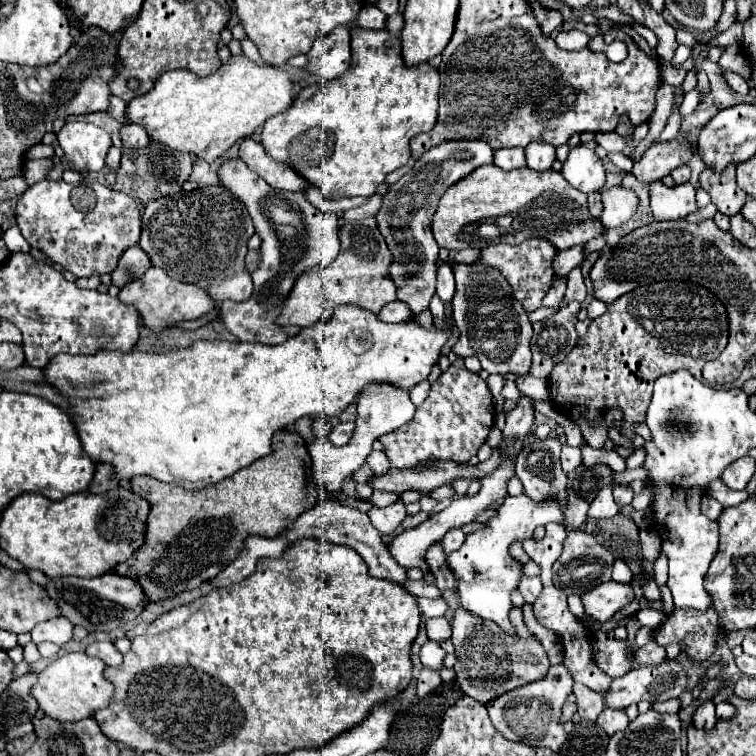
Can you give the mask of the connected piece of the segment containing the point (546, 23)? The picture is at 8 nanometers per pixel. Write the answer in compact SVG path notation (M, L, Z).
M549 10L547 16L545 16L545 20L539 24L539 28L541 28L541 32L543 32L545 38L551 38L551 36L553 36L553 30L555 30L557 26L561 26L561 22L563 22L561 12L559 12L559 10Z

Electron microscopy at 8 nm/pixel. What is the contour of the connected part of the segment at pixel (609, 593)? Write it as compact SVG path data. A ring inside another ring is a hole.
M613 580L603 582L593 590L581 594L585 614L597 622L611 620L613 614L627 606L633 598L633 588L629 584L619 584Z

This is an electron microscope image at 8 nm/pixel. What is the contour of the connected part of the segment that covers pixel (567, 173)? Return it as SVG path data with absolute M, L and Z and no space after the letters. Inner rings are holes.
M577 146L571 150L561 172L571 186L585 194L601 192L601 188L605 186L605 168L599 156L585 146Z

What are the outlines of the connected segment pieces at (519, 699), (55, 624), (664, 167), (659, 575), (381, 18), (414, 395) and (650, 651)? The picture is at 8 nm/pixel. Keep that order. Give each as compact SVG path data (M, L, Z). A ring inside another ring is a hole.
M515 688L511 692L497 696L495 700L491 700L487 704L487 710L489 710L489 718L491 718L493 726L507 740L525 742L531 746L547 746L553 752L557 752L559 746L563 746L563 742L567 740L567 732L561 722L561 708L551 706L543 698L525 696L525 694L521 694L521 688Z
M57 616L57 618L51 618L51 620L41 622L39 626L35 626L31 630L31 636L33 636L35 644L47 640L47 642L63 646L73 638L73 624L67 618Z
M681 140L653 144L643 152L641 160L633 164L631 174L639 182L655 182L667 176L677 166L687 164L689 158L691 158L691 148Z
M661 554L655 562L655 580L659 586L667 582L667 556L665 554Z
M368 4L359 12L357 22L361 28L367 28L367 30L383 30L387 24L387 16L377 6Z
M424 380L410 390L409 396L416 407L421 405L425 398L427 398L430 386L430 383Z
M649 640L645 646L641 646L635 652L635 662L639 666L657 666L667 662L667 654L665 648L659 648L659 644L655 644L655 640Z

